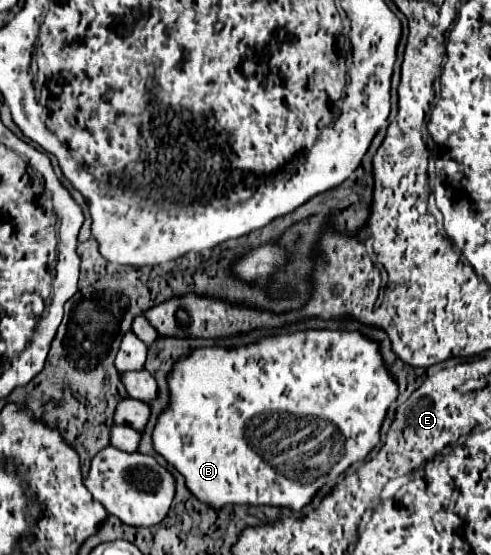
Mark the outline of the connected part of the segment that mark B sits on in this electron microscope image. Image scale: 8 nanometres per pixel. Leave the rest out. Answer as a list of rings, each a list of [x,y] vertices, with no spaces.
[[[297,330],[297,332],[279,332],[273,336],[263,336],[255,344],[247,346],[207,346],[207,348],[195,348],[193,352],[181,356],[179,362],[175,362],[173,370],[167,374],[167,386],[169,386],[169,404],[161,414],[157,416],[157,424],[153,428],[151,440],[157,454],[161,454],[167,464],[171,464],[183,478],[187,490],[203,504],[207,504],[213,510],[221,510],[227,504],[247,504],[247,506],[277,506],[277,508],[289,508],[293,512],[301,512],[305,506],[309,506],[315,498],[315,494],[333,478],[343,474],[353,462],[363,462],[365,456],[379,444],[381,438],[381,426],[387,416],[389,406],[399,396],[399,384],[397,378],[387,368],[383,356],[381,356],[381,344],[367,338],[359,330]]]

